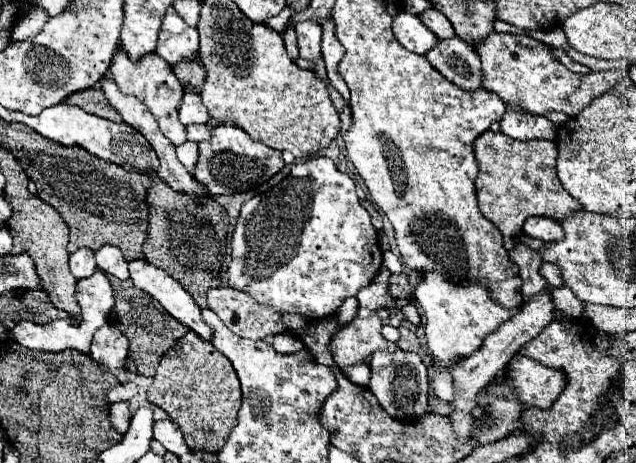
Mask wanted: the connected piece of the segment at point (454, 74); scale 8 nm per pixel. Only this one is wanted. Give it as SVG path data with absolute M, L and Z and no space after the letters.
M444 39L432 51L426 53L432 67L442 73L450 83L464 91L476 91L480 87L480 57L472 45L462 39Z

